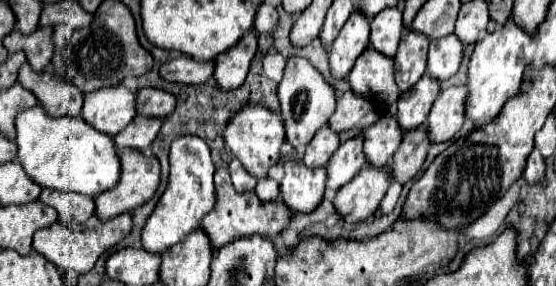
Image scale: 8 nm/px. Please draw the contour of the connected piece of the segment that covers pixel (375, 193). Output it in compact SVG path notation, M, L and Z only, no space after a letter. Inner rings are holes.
M363 167L347 187L341 187L333 199L333 207L341 219L355 225L375 215L387 187L391 183L389 167Z

